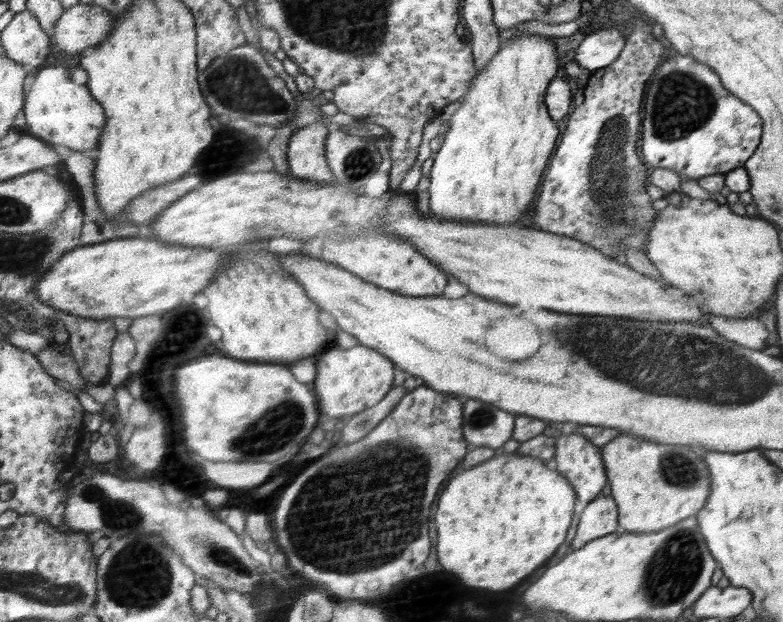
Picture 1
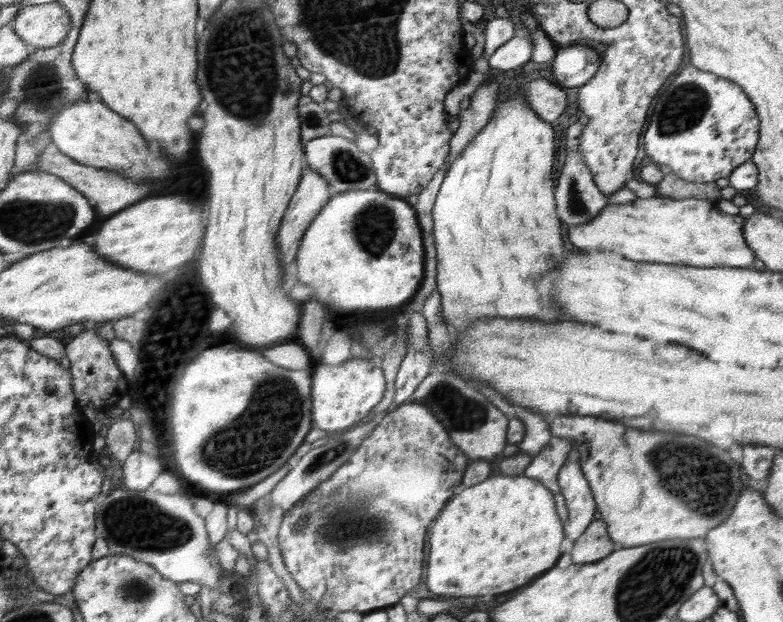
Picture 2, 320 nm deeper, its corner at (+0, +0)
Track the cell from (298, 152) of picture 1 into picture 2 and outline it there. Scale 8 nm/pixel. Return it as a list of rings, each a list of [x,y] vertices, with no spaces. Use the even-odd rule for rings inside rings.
[[[311,168],[304,171],[302,180],[291,198],[278,231],[279,254],[284,269],[295,262],[300,242],[318,211],[330,200],[328,181]]]

